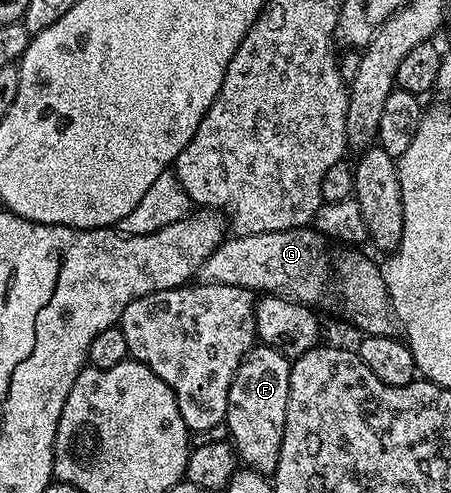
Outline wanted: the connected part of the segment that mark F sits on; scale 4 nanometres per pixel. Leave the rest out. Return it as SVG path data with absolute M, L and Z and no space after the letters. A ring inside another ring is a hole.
M258 343L249 349L244 356L236 375L232 379L232 387L228 387L228 407L224 429L230 432L237 460L245 468L255 469L263 475L273 475L280 463L280 443L284 443L284 419L288 415L288 391L290 390L291 358L285 357L280 351Z

